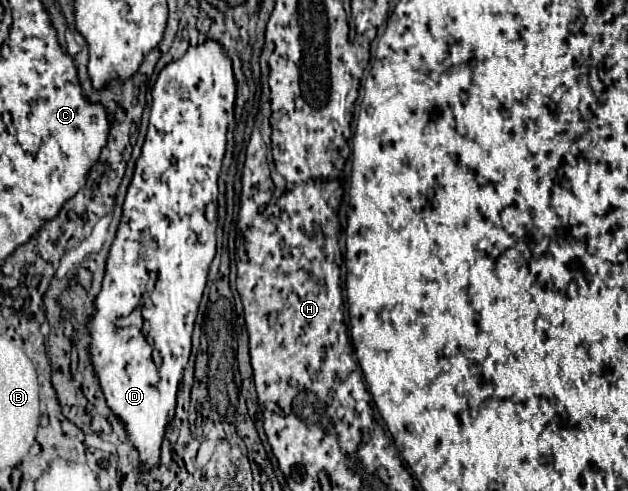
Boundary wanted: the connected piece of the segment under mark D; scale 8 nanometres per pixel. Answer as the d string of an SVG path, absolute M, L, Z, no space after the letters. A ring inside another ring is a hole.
M211 38L203 44L189 46L183 58L161 70L151 94L153 104L149 132L125 196L117 236L109 250L103 288L95 298L97 312L87 328L93 338L93 364L107 404L115 410L115 414L119 414L119 418L123 418L131 444L139 450L145 470L159 462L159 446L175 408L175 394L191 352L191 332L197 308L203 296L209 266L215 258L217 218L209 220L207 204L217 200L219 194L217 180L225 156L231 110L235 108L237 98L237 80L227 50ZM137 306L141 306L143 326L117 328L117 318L129 316Z

